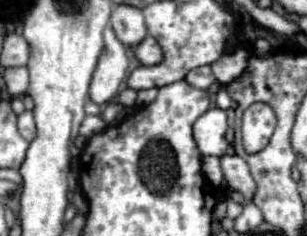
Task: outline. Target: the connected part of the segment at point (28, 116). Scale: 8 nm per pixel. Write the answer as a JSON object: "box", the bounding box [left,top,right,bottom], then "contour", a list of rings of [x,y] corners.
{"box":[18,110,36,140],"contour":[[[24,110],[24,112],[18,116],[18,130],[20,130],[20,134],[22,134],[26,140],[32,140],[32,138],[34,138],[36,126],[34,126],[34,118],[32,118],[32,112],[30,112],[30,110]]]}

